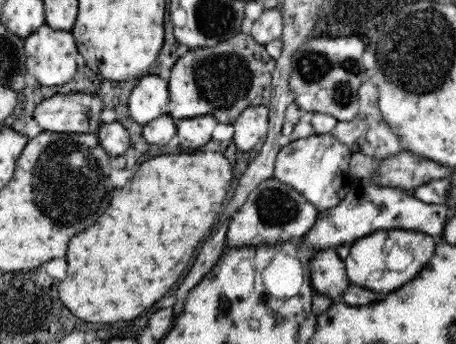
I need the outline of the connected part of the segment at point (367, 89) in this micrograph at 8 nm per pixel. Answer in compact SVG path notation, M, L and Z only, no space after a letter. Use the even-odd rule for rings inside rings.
M367 80L360 86L359 96L360 103L357 116L351 122L335 125L331 132L332 135L345 142L353 153L363 153L378 161L399 153L401 140L385 122L378 107L378 87Z

